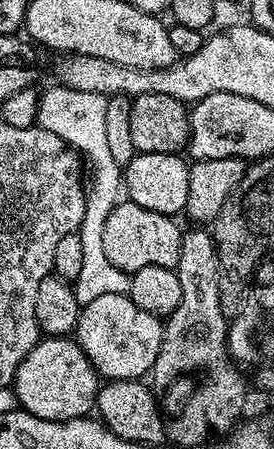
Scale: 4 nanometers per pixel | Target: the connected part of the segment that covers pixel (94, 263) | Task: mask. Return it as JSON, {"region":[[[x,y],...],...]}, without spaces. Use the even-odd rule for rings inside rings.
{"region":[[[63,85],[55,86],[40,95],[36,123],[73,147],[82,156],[87,170],[88,167],[92,170],[92,183],[90,179],[90,186],[84,197],[86,213],[78,232],[82,241],[82,270],[74,280],[76,296],[83,305],[94,301],[94,297],[102,297],[102,293],[126,295],[130,289],[131,274],[110,265],[110,257],[106,257],[106,249],[102,247],[102,233],[106,233],[106,217],[110,217],[122,195],[122,167],[114,161],[114,157],[110,157],[110,145],[106,141],[108,99],[103,95],[82,93],[78,89],[70,89]]]}

